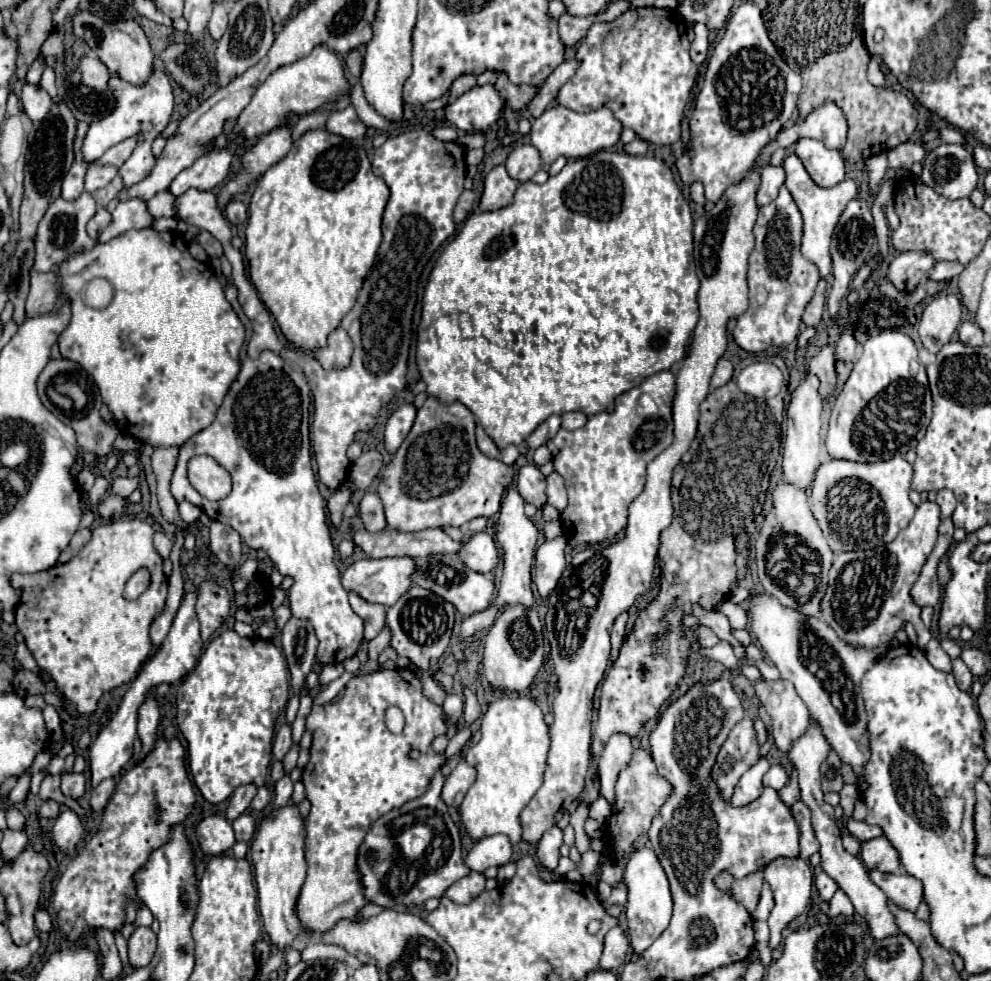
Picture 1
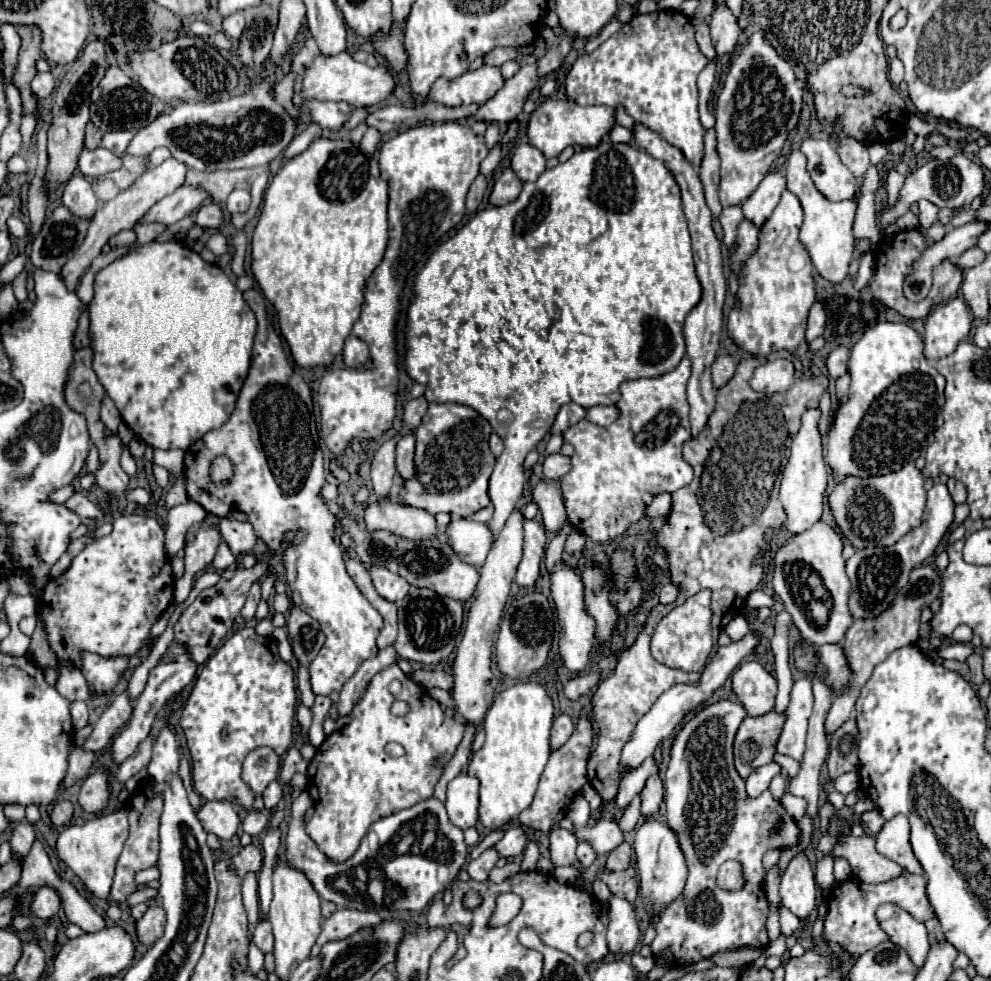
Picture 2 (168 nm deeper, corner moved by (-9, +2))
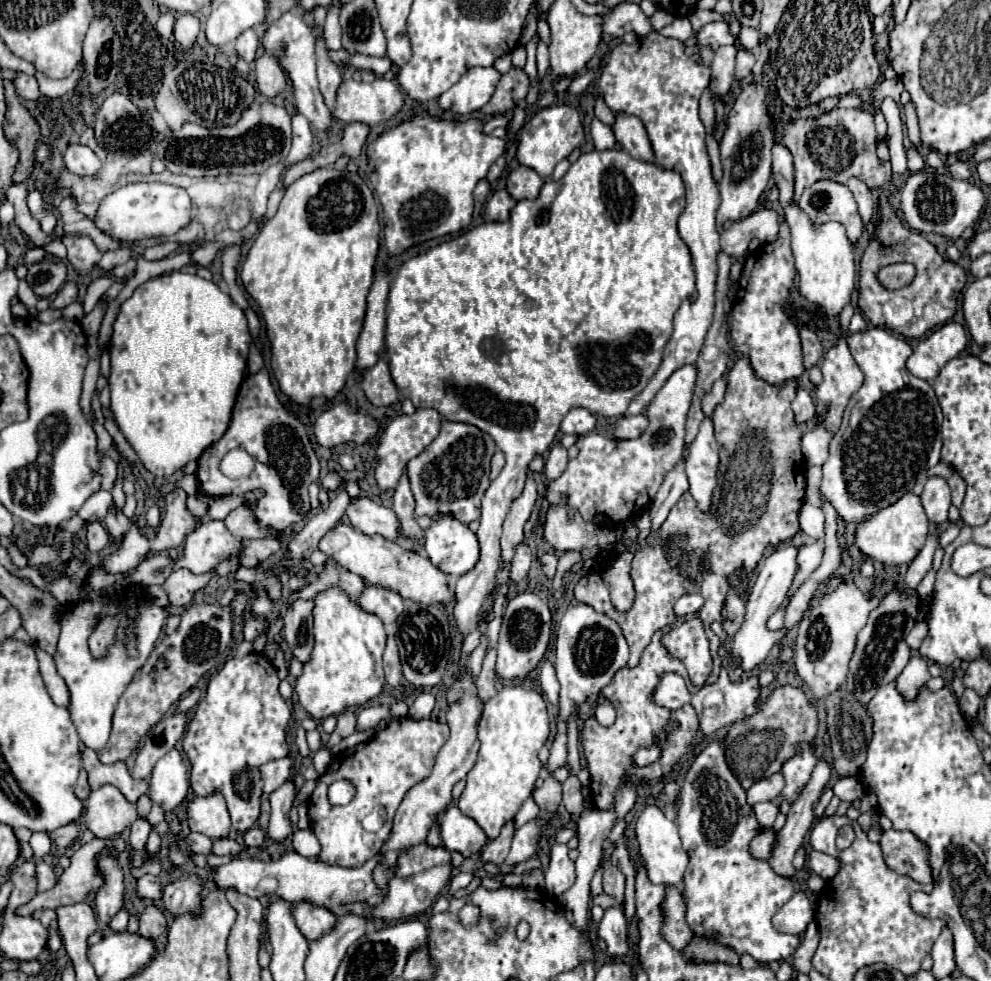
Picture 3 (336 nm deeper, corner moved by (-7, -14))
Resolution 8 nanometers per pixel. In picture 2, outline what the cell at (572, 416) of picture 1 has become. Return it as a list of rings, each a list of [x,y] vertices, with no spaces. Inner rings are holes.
[[[615,404],[611,406],[593,406],[587,410],[587,420],[599,424],[599,426],[609,426],[619,418],[619,410]]]

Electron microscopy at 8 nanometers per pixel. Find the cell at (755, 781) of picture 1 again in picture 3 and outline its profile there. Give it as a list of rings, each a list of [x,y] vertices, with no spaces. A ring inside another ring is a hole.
[[[773,774],[769,778],[763,778],[759,782],[755,782],[749,790],[747,790],[747,804],[753,806],[757,802],[767,802],[767,800],[775,800],[781,796],[781,790],[785,786],[785,780],[781,774]]]

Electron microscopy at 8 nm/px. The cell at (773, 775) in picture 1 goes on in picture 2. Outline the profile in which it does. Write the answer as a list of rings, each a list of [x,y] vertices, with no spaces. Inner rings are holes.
[[[775,776],[775,778],[771,780],[769,792],[773,794],[773,798],[775,798],[775,800],[781,800],[781,796],[785,794],[785,788],[787,788],[787,782],[785,782],[785,778],[783,778],[783,776]]]

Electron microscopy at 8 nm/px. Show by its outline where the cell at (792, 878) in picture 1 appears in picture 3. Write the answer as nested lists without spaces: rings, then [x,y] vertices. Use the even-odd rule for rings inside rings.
[[[799,890],[795,892],[795,896],[791,896],[791,900],[787,900],[779,912],[773,918],[773,926],[779,932],[785,934],[803,934],[807,930],[807,924],[813,918],[813,910],[811,910],[811,900],[809,896]]]

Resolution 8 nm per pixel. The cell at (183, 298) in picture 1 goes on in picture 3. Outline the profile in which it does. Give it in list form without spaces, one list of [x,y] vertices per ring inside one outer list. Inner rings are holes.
[[[171,272],[171,274],[161,274],[155,276],[151,280],[147,280],[145,284],[137,286],[135,292],[121,304],[119,314],[113,322],[113,336],[109,342],[109,358],[111,358],[111,374],[109,374],[109,390],[111,390],[111,410],[115,416],[115,422],[119,426],[119,430],[125,434],[125,438],[129,440],[129,444],[133,446],[133,450],[137,452],[137,456],[141,458],[143,466],[159,476],[159,478],[169,478],[175,472],[179,472],[187,462],[193,462],[201,456],[203,450],[207,450],[215,440],[219,440],[219,436],[223,436],[223,432],[229,428],[231,422],[231,410],[239,392],[239,386],[243,382],[243,370],[247,366],[247,354],[251,346],[251,332],[247,326],[247,318],[243,314],[243,310],[229,298],[229,294],[221,292],[219,286],[215,282],[207,282],[203,278],[199,278],[197,274],[187,274],[187,272]]]

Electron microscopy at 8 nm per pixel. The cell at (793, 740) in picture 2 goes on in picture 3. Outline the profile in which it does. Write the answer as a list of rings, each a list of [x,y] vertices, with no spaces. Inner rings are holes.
[[[799,742],[799,744],[795,744],[795,748],[797,748],[797,754],[781,766],[781,774],[785,776],[783,796],[789,802],[793,802],[797,798],[797,794],[803,790],[803,786],[807,784],[807,780],[811,776],[815,762],[817,762],[817,756],[815,756],[815,750],[811,744]]]

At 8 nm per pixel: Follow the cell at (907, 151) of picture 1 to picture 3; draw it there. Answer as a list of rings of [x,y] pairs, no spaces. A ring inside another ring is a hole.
[[[953,162],[953,164],[949,164],[949,174],[951,176],[955,176],[955,178],[961,178],[961,180],[965,180],[965,178],[969,178],[971,176],[971,172],[969,172],[969,166],[967,164],[963,164],[963,162]]]

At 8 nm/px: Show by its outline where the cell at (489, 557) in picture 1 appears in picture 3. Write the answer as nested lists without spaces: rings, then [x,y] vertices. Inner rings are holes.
[[[441,514],[427,530],[429,560],[451,576],[467,574],[479,562],[477,536],[449,514]]]

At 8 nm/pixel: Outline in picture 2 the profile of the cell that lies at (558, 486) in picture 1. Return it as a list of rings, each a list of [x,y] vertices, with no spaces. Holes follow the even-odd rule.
[[[549,454],[543,462],[543,474],[551,480],[559,480],[565,472],[569,472],[569,456],[563,456],[563,454]]]

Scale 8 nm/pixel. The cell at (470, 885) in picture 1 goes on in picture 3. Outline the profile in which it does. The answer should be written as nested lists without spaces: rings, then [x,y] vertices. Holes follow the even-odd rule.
[[[509,822],[509,824],[501,830],[501,834],[483,848],[483,852],[481,852],[481,862],[503,864],[505,858],[507,858],[509,848],[511,848],[511,840],[513,840],[513,824]]]

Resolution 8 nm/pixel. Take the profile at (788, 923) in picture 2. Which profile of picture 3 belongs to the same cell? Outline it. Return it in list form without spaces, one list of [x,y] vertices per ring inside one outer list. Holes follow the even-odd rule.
[[[711,740],[691,762],[685,780],[679,788],[677,796],[677,826],[679,836],[683,840],[683,848],[689,854],[689,866],[683,880],[683,900],[687,906],[685,920],[695,936],[713,938],[723,946],[733,948],[739,956],[751,954],[757,962],[785,962],[793,956],[793,952],[801,944],[801,936],[797,934],[783,934],[773,928],[775,912],[799,890],[795,880],[777,876],[771,866],[763,860],[755,860],[749,854],[749,842],[763,832],[761,824],[755,820],[753,808],[745,802],[745,790],[733,776],[727,766],[725,750],[721,740]]]

